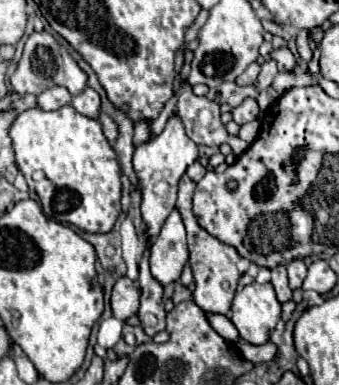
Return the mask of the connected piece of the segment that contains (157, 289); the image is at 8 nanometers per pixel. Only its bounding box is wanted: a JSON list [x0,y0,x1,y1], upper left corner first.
[138,251,166,337]

